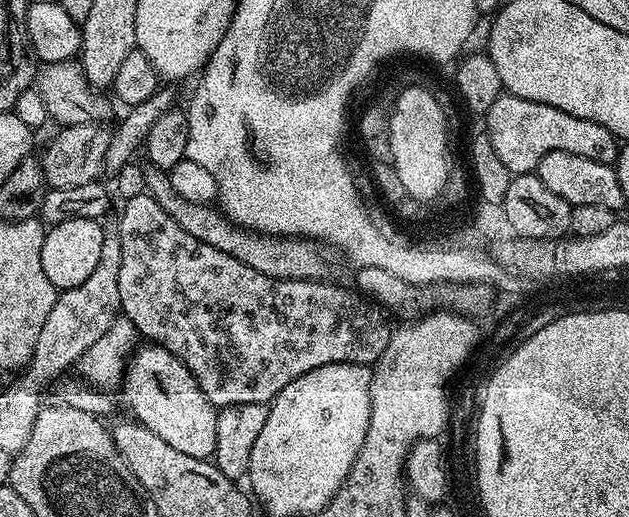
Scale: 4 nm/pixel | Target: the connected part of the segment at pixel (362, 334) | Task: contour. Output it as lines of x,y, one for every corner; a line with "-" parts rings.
148,193
129,199
128,206
130,206
130,210
124,211
122,219
116,223
116,229
120,236
120,248
124,252
124,260
120,264
119,274
121,313
132,323
132,325
134,325
135,331
137,331
141,337
143,334
143,336
147,338
145,340
147,343
162,346
168,352
172,352
172,356
176,356
180,361
182,361
182,363
184,363
184,365
188,368
188,372
192,372
192,376
196,380
196,384
200,384
200,388
206,393
208,400
214,407
221,408
223,406
231,406
232,404
252,404
253,402
264,402
269,404
273,402
275,396
277,396
277,394
284,389
285,386
292,384
292,380
296,380
300,376
304,376
316,368
324,368
328,364
340,364
341,362
352,362
356,366
370,366
378,361
378,357
382,355
384,348
388,348
390,335
392,333
392,326
389,326
389,324
386,323
385,316
382,315
372,303
370,303
373,301
367,300
361,293
355,292
353,289
351,289
352,291
345,290
342,286
333,286
333,284
330,283
330,280
305,282
304,280
283,280
282,278
269,278
268,276
264,276
260,272
256,272
256,268
248,268
248,264
241,263
235,256
230,256
224,251
218,251
216,248
212,248
209,244
201,243
200,240
196,240
195,237
184,232
183,228
180,228
180,225
176,224
176,221
172,220
172,217
168,216
168,213
164,212
164,209
160,208
160,205
156,202
156,200
150,197

